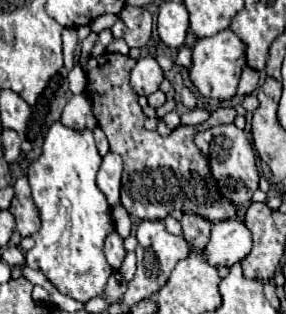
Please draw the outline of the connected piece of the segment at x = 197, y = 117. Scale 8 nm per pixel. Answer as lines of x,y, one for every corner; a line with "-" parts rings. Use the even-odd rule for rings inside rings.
194,109
181,116
181,125
197,125
206,121
210,113
204,109

